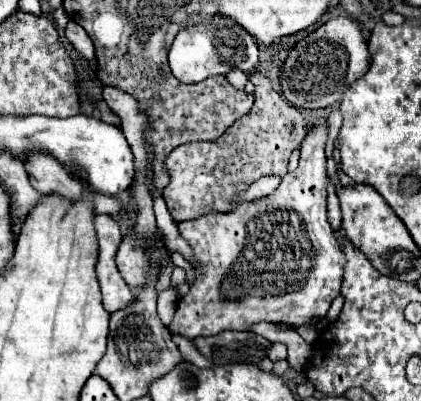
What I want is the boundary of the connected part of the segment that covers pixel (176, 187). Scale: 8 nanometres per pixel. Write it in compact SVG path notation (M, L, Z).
M254 75L254 105L252 109L234 121L216 141L210 143L184 143L166 157L166 169L170 183L164 187L162 197L176 223L196 219L212 209L232 211L232 199L244 191L252 181L264 175L284 175L288 171L288 159L294 149L306 137L306 121L288 105L270 85L264 75Z

